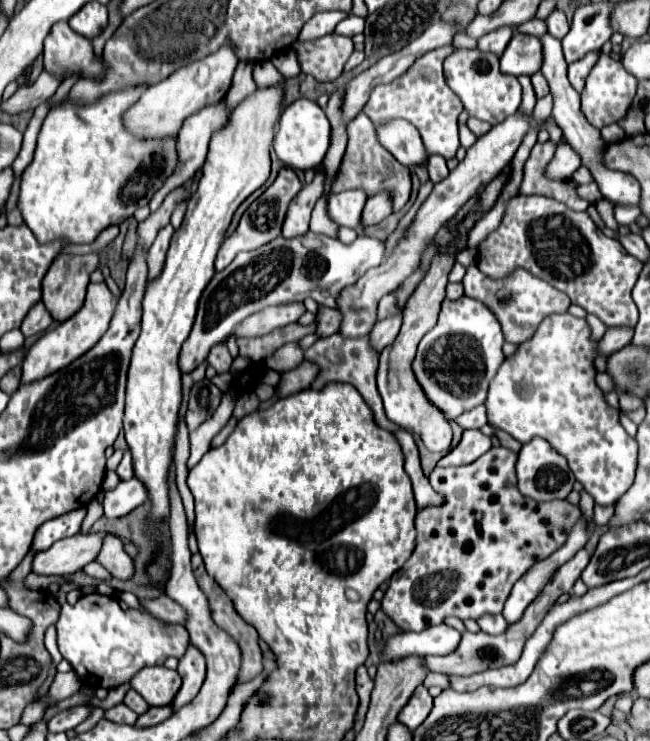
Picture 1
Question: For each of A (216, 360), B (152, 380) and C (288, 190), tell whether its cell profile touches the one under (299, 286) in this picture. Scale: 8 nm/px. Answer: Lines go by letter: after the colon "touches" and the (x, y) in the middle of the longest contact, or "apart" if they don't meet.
A: touches (213, 346)
B: touches (193, 323)
C: touches (248, 250)

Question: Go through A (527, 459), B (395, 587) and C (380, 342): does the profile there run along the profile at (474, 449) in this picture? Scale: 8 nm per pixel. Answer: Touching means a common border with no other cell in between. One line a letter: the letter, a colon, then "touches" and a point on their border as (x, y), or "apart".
A: apart
B: touches (463, 464)
C: apart

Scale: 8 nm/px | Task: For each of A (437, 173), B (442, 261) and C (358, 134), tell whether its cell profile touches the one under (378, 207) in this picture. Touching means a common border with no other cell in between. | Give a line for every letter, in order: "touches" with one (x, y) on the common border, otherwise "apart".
A: apart
B: apart
C: touches (384, 194)

